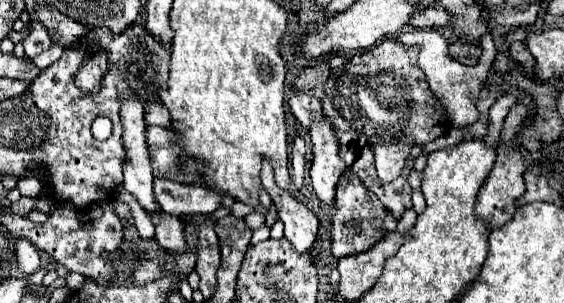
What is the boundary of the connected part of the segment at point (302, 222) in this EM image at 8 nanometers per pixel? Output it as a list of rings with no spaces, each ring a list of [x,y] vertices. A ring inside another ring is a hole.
[[[262,166],[262,184],[278,210],[278,220],[284,224],[284,238],[296,252],[308,252],[318,232],[316,214],[302,202],[292,198],[288,192],[278,188],[278,184],[274,182],[272,166]]]

